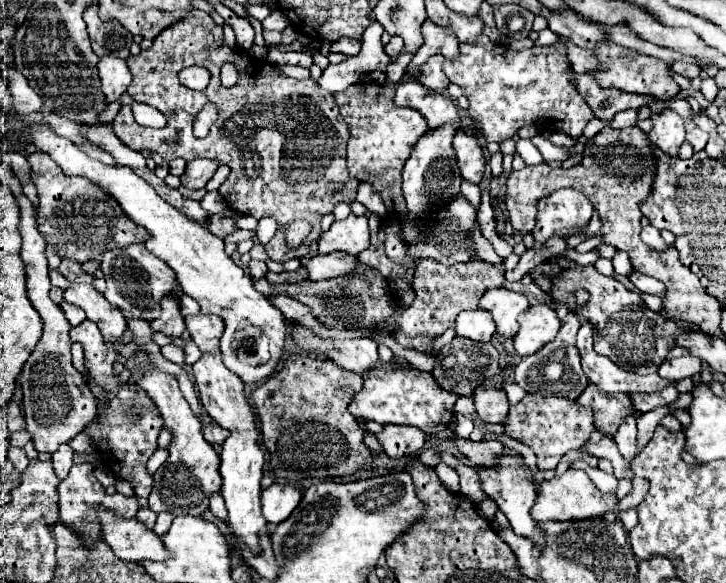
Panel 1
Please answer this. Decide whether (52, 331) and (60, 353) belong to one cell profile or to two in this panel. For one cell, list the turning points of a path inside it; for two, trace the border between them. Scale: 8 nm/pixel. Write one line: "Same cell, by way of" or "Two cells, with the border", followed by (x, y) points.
Same cell, by way of (53, 343)

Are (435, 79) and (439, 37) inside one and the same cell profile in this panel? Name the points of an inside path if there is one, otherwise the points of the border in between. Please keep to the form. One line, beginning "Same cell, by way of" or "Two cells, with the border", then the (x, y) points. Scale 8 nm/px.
Two cells, with the border (418, 79), (420, 69), (423, 67), (423, 64), (427, 63), (427, 60), (431, 59), (431, 56), (443, 55), (446, 60)

